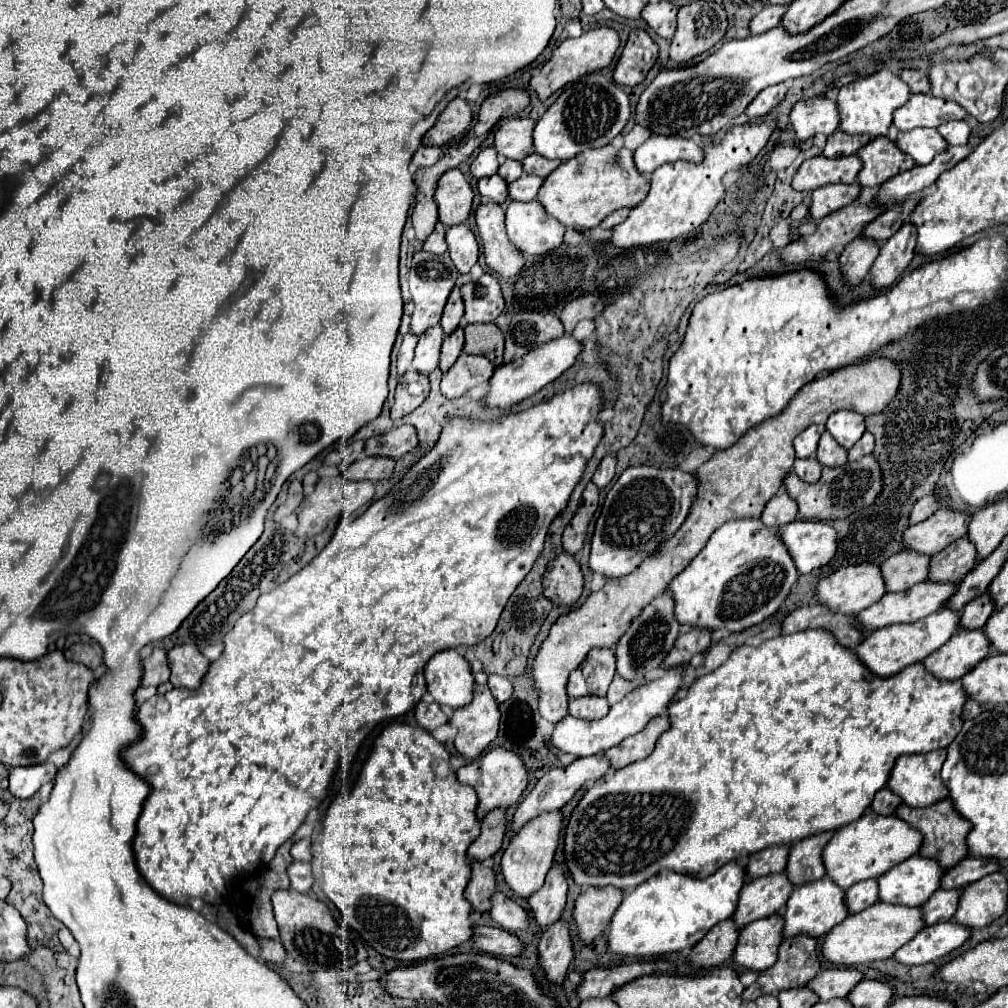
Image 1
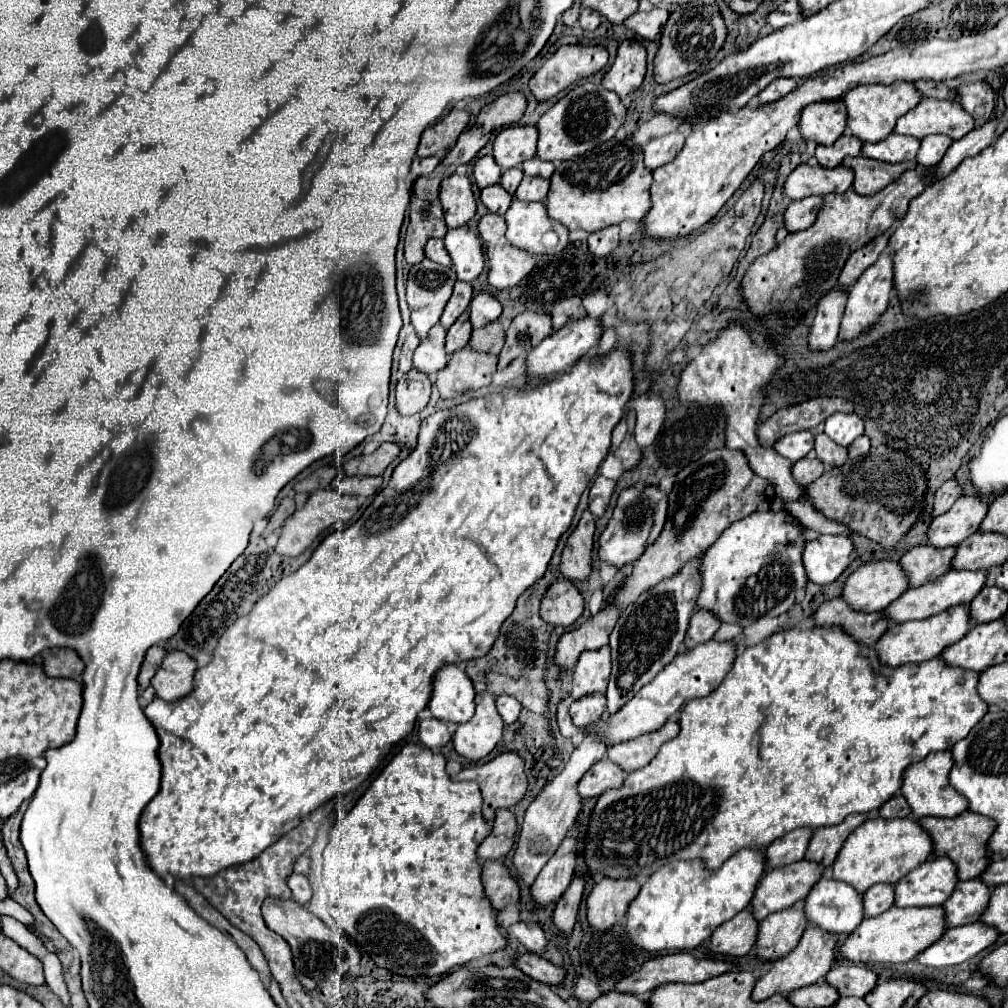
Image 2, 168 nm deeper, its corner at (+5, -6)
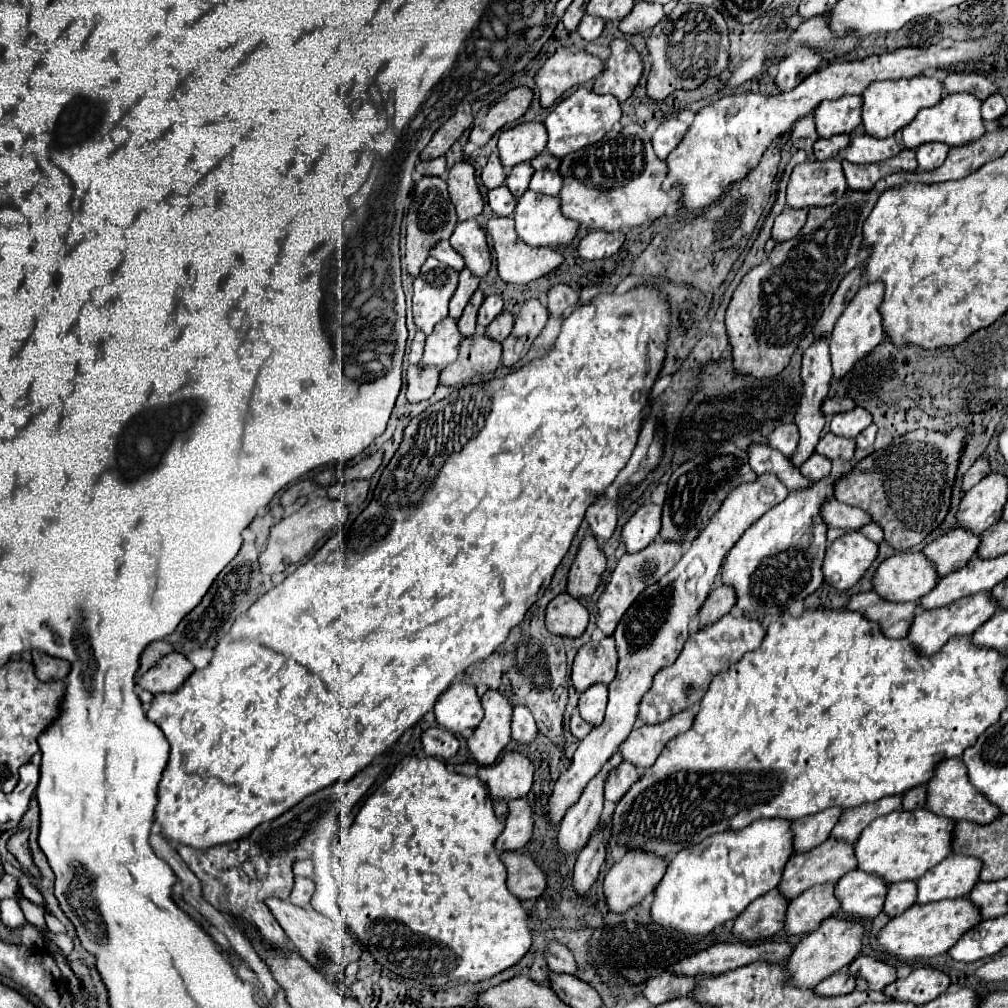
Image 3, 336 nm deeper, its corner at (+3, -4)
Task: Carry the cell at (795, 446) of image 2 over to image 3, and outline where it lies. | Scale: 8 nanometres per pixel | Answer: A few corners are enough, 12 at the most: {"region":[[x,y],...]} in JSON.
{"region":[[795,423],[777,425],[767,445],[789,457],[799,443]]}

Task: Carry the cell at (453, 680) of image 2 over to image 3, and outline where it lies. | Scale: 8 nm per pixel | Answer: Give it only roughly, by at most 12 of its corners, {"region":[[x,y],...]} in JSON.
{"region":[[455,681],[433,707],[451,733],[475,729],[483,707],[473,685]]}

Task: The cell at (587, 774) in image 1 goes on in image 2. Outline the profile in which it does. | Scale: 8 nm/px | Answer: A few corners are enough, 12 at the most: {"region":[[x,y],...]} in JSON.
{"region":[[597,761],[577,783],[581,797],[621,787],[625,771]]}

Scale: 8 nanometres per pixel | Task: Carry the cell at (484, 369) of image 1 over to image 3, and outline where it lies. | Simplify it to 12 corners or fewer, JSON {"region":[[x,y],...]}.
{"region":[[485,333],[463,339],[459,357],[441,371],[447,387],[491,375],[501,343]]}

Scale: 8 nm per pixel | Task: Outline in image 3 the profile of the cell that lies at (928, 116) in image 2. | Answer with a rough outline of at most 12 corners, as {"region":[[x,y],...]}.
{"region":[[947,95],[919,111],[903,145],[949,147],[985,135],[981,101]]}

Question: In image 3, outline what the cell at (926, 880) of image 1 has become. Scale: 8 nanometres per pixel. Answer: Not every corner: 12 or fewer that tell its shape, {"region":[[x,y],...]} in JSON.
{"region":[[949,855],[917,881],[917,903],[957,899],[983,863]]}

